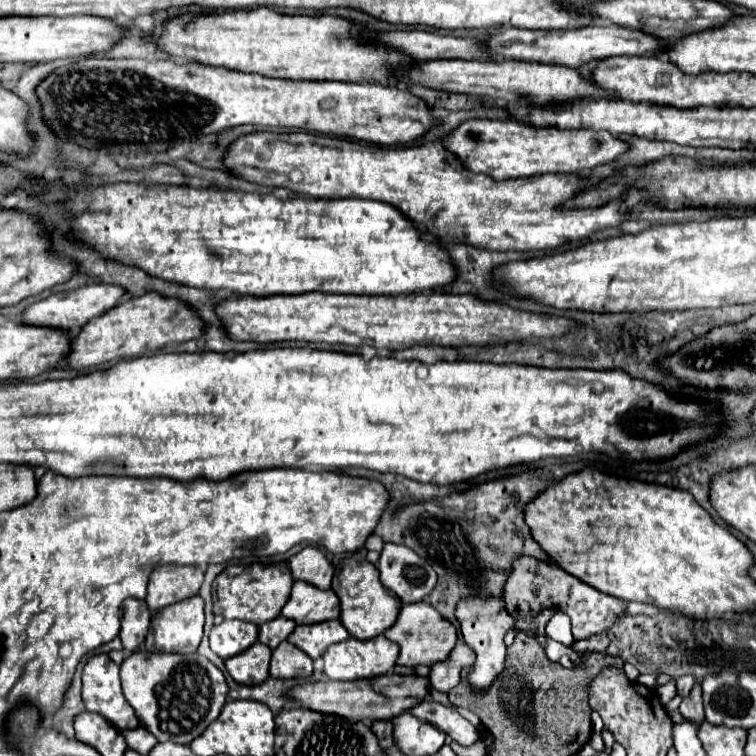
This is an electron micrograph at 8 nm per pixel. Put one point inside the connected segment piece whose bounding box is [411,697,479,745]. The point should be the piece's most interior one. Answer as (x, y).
(448, 720)

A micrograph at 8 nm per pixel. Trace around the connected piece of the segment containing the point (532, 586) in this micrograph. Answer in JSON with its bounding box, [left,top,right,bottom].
[503,555,629,641]

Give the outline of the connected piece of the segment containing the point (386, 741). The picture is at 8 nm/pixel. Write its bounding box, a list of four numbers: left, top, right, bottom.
[371,721,393,751]

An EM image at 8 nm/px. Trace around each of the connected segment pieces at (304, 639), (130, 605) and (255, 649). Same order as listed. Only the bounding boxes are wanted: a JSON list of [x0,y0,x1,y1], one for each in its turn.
[[289,619,349,659],[119,599,151,655],[225,641,271,685]]

